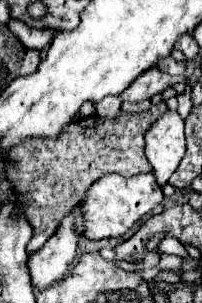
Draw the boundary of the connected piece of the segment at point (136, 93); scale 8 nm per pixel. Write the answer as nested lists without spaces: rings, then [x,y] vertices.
[[[152,68],[144,72],[140,78],[136,78],[136,82],[132,82],[132,86],[128,86],[128,90],[120,94],[120,98],[124,102],[144,102],[156,94],[162,94],[166,88],[172,88],[184,82],[186,82],[186,76],[168,76],[158,68]]]

